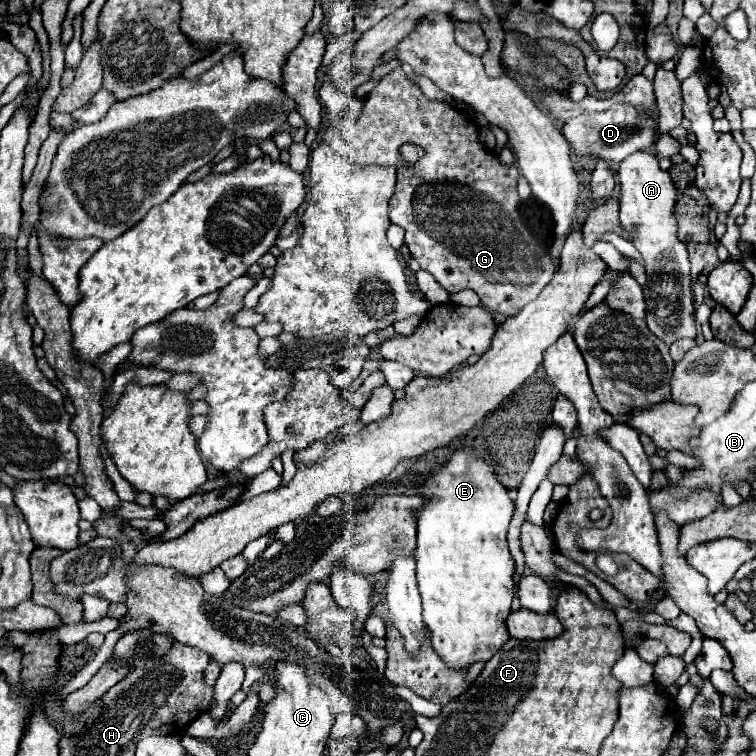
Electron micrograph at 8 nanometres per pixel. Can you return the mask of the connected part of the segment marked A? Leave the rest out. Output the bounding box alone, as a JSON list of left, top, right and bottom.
[618,152,696,346]

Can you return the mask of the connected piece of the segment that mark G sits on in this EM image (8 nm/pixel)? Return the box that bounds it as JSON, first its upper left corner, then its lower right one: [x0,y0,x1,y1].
[348,68,556,316]

